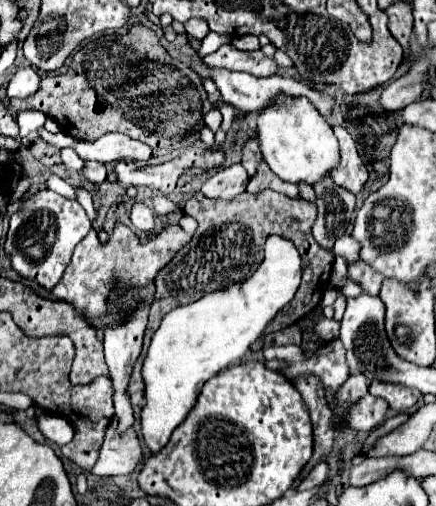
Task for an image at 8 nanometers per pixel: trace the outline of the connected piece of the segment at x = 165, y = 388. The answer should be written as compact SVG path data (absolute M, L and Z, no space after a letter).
M270 235L266 239L264 259L256 267L254 273L250 273L248 277L244 277L238 283L232 283L224 289L206 293L202 299L176 307L164 315L158 331L152 337L152 343L148 347L148 355L144 359L144 367L142 367L142 377L146 383L146 389L144 389L146 405L142 407L142 415L140 415L142 437L152 453L158 453L168 443L172 431L182 423L182 419L188 415L190 407L196 403L198 391L202 389L206 379L214 377L228 365L238 363L242 359L242 355L246 355L250 345L256 343L264 335L264 329L268 327L268 323L272 323L274 315L278 315L278 311L294 299L296 289L300 285L300 275L302 275L302 259L300 259L300 253L294 247L294 243L290 243L288 239L284 239L280 235Z

